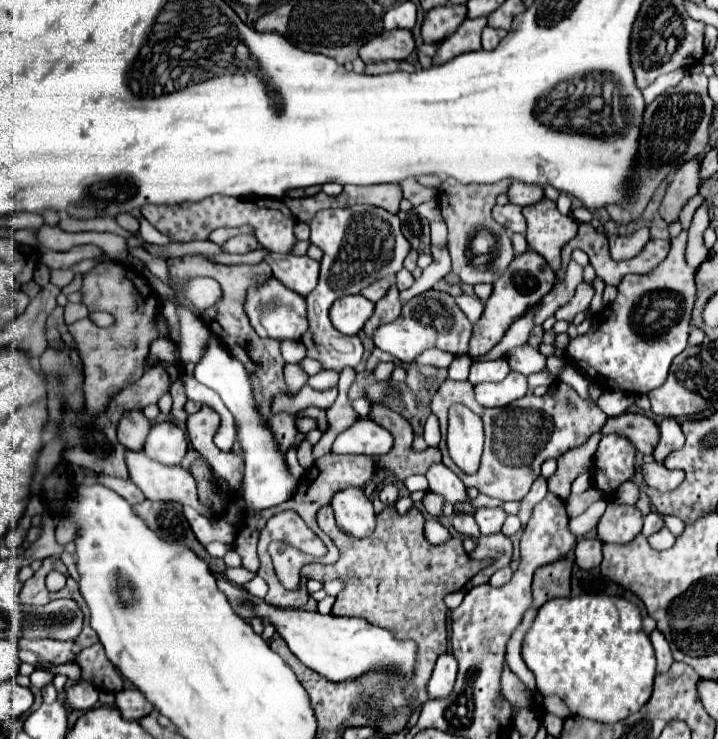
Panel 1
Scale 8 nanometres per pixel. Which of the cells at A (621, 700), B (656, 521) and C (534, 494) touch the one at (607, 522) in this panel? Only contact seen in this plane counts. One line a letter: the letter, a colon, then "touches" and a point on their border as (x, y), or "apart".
A: apart
B: touches (642, 525)
C: apart

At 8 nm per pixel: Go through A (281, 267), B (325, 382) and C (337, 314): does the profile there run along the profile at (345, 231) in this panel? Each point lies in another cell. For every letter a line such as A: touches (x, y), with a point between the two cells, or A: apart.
A: touches (317, 281)
B: touches (331, 370)
C: touches (330, 318)

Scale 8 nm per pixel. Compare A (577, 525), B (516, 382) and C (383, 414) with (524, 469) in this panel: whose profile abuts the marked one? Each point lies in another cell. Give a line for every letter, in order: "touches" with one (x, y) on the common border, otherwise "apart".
A: apart
B: touches (494, 407)
C: touches (440, 453)

